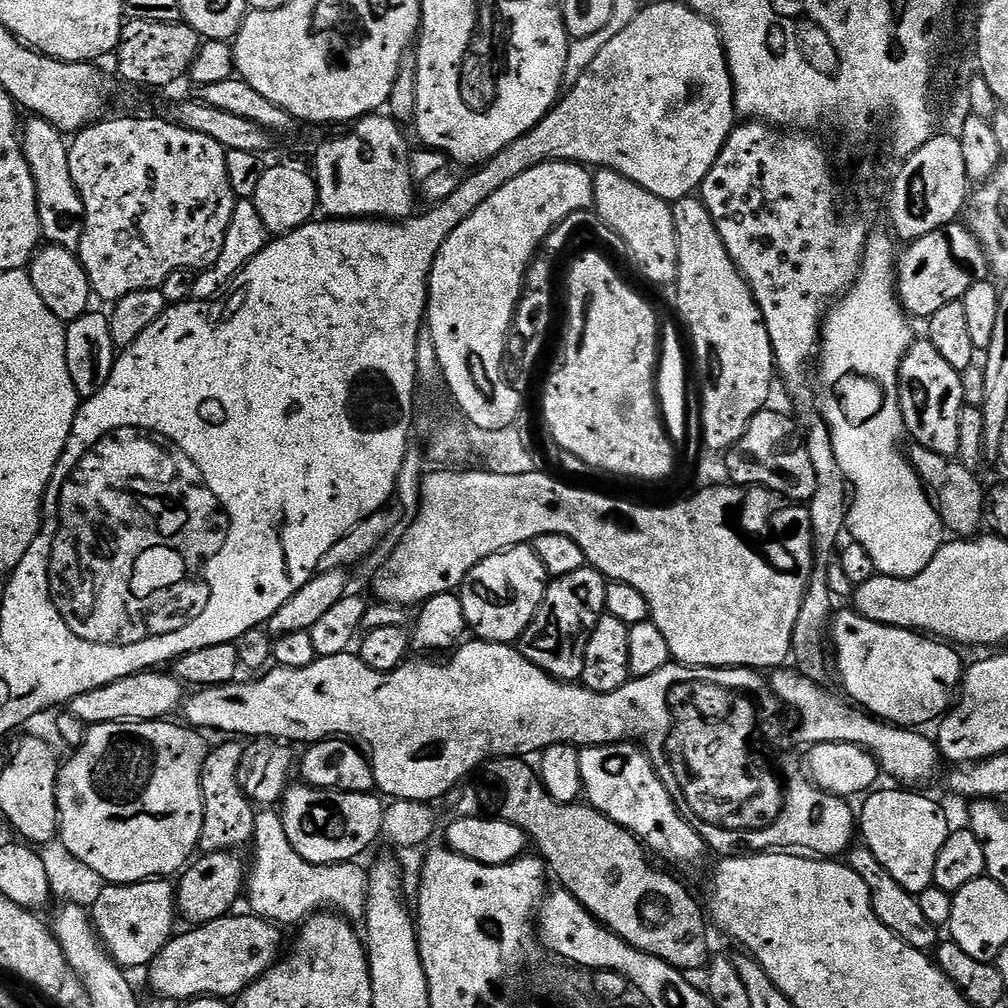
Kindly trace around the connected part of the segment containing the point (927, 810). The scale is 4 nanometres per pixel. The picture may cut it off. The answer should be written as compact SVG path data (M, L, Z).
M916 790L876 791L869 791L863 797L864 805L858 808L858 832L864 835L863 847L870 849L890 878L907 892L919 894L933 887L934 862L950 831L943 810L930 797L919 796Z

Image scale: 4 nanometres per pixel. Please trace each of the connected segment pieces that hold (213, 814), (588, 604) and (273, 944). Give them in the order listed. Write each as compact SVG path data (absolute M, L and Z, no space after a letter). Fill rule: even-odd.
M239 743L220 744L216 749L209 751L204 757L204 765L200 771L200 789L204 795L204 821L200 835L199 851L231 852L240 850L252 838L256 812L254 804L245 796L237 780L242 765L242 748Z
M591 566L574 570L574 574L555 577L545 587L544 597L518 641L520 652L531 664L564 682L577 679L578 665L584 658L584 647L600 616L605 615L606 578Z
M229 914L189 927L189 932L181 936L180 933L173 935L167 946L147 965L149 986L158 995L181 1002L201 996L235 998L249 988L281 955L281 929L257 915L236 915Z

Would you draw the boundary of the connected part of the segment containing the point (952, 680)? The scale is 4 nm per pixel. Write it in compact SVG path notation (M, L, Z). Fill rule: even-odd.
M855 610L849 612L837 611L830 620L830 640L836 643L836 672L840 675L840 684L845 688L847 699L853 705L859 706L868 715L876 717L878 720L883 720L889 724L903 726L905 728L915 729L917 726L924 726L920 724L931 725L933 722L939 721L944 713L948 711L950 705L954 700L954 693L959 689L962 679L962 663L960 664L960 656L955 647L947 642L941 642L936 638L929 638L927 635L912 631L911 628L891 628L888 624L879 624L870 618L861 616Z

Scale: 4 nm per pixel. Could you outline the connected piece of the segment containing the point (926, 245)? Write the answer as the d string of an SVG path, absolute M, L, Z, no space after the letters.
M953 222L911 241L899 253L894 269L894 291L909 317L933 316L942 306L963 301L966 290L986 272L986 259L978 241L963 223Z

